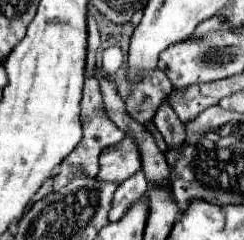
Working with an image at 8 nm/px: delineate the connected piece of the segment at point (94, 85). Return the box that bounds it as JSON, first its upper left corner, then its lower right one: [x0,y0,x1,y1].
[54,77,124,189]

